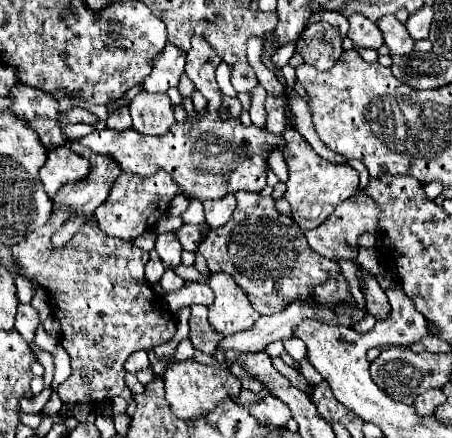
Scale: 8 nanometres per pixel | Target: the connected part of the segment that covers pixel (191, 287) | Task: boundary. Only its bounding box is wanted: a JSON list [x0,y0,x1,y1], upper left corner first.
[165,281,213,313]

